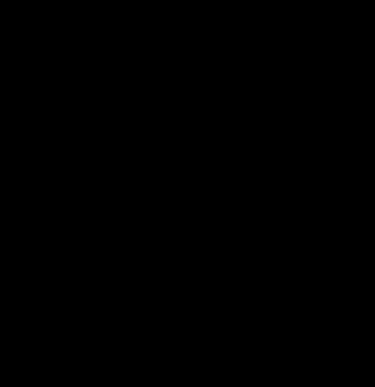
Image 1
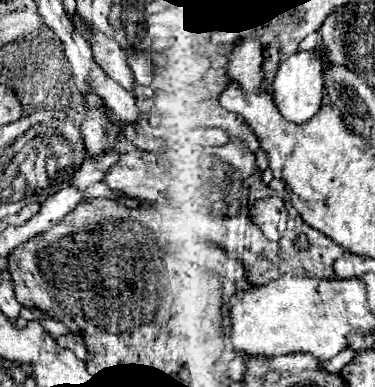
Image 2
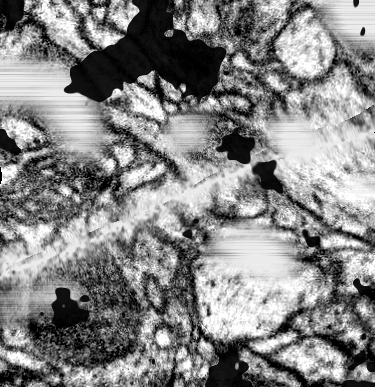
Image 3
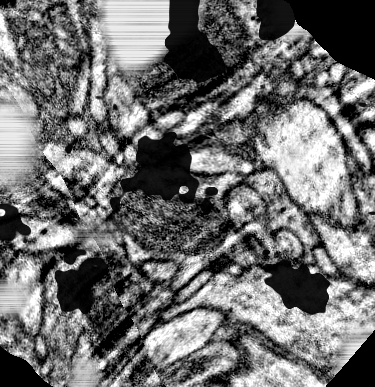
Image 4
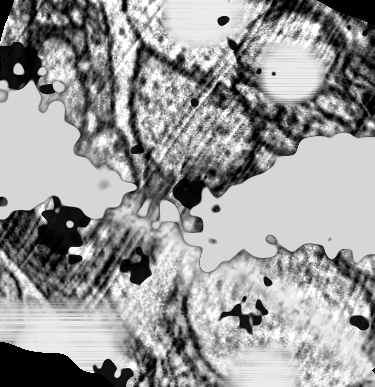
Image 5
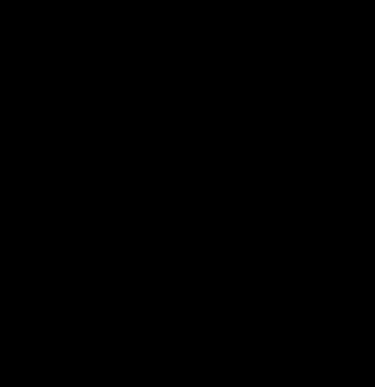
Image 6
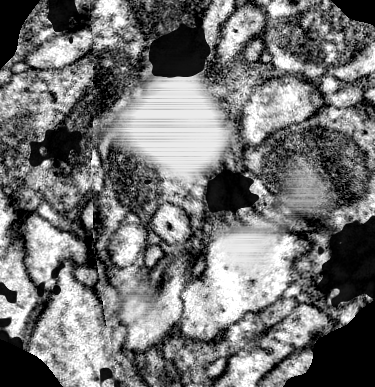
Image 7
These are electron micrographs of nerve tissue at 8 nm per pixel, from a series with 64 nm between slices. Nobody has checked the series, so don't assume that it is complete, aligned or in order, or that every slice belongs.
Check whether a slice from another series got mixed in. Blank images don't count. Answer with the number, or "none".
5

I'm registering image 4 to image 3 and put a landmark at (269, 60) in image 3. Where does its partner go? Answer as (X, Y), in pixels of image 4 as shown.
(150, 325)

